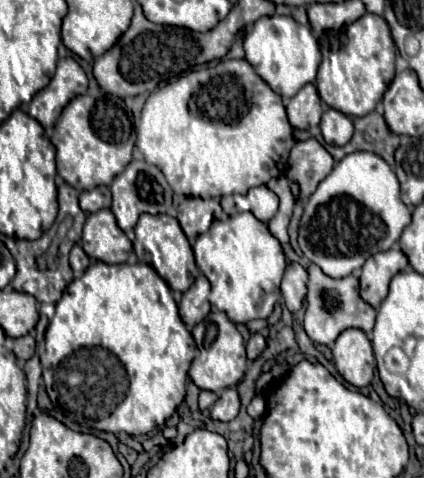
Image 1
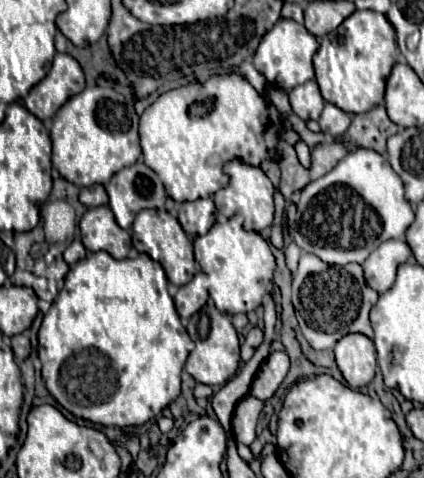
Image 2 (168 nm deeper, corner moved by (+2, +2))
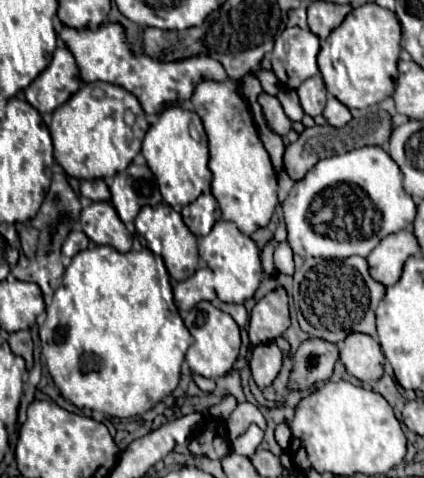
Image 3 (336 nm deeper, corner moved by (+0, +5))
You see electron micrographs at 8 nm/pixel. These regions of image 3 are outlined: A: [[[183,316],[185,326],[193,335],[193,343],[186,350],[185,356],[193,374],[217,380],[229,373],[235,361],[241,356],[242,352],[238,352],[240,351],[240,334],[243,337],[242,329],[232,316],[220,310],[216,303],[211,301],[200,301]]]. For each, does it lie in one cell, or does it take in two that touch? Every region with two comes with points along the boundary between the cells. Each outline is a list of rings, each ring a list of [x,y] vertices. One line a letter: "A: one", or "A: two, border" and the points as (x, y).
A: one

